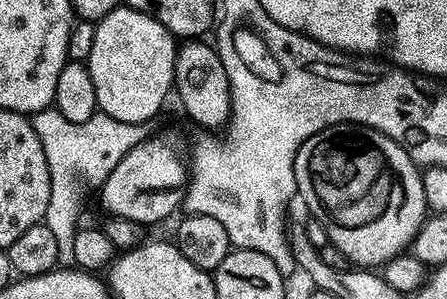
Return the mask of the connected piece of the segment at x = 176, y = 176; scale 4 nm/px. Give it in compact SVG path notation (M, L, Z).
M163 134L160 138L144 137L143 141L137 143L121 160L117 163L117 168L109 172L109 176L103 181L103 185L98 187L99 202L113 218L124 218L134 222L150 224L159 222L162 218L167 218L175 209L180 209L183 196L189 181L189 166L185 161L185 154L179 151L179 142L171 134Z

